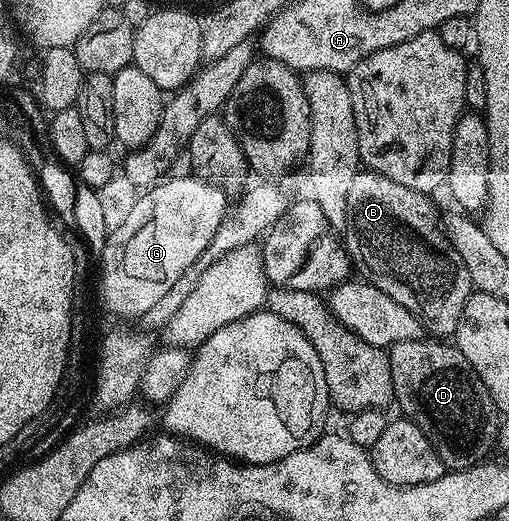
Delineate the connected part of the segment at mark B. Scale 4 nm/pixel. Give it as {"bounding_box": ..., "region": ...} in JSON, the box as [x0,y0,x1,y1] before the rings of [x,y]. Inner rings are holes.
{"bounding_box":[344,169,472,336],"region":[[[359,169],[358,175],[354,177],[352,184],[348,188],[348,212],[346,213],[346,225],[344,227],[344,245],[346,253],[350,255],[351,263],[357,269],[359,266],[367,274],[363,275],[369,279],[372,285],[380,288],[380,292],[392,296],[392,300],[396,300],[396,304],[404,304],[404,308],[408,308],[408,312],[412,312],[416,317],[422,319],[427,327],[434,326],[435,332],[438,333],[435,335],[450,336],[458,327],[458,321],[464,312],[464,304],[470,298],[472,287],[468,268],[464,268],[464,260],[460,256],[460,252],[456,252],[456,248],[450,243],[450,237],[444,229],[443,215],[441,213],[438,215],[438,206],[433,202],[434,200],[431,195],[421,194],[412,188],[404,188],[404,184],[396,184],[396,180],[392,180],[383,174],[377,174],[374,170]]]}

